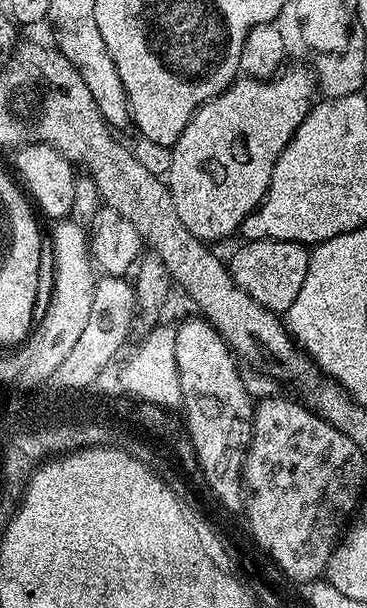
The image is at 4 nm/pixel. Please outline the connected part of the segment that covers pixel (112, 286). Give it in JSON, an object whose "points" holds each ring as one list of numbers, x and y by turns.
{"points":[[102,275,100,279,94,283,93,293,91,294,91,314,87,314,87,322,83,326,83,331,79,334,79,339,75,341,75,346,71,346,71,354,67,354,67,358,63,358,63,366,59,366,55,370,52,379,61,388,75,388,71,390,81,390,77,388,85,388,88,384,93,384,97,380,97,375,112,362,117,356,117,351,128,338,129,332,134,327,135,314,133,311,139,308,139,301,134,295,134,285,128,279,120,276]]}

